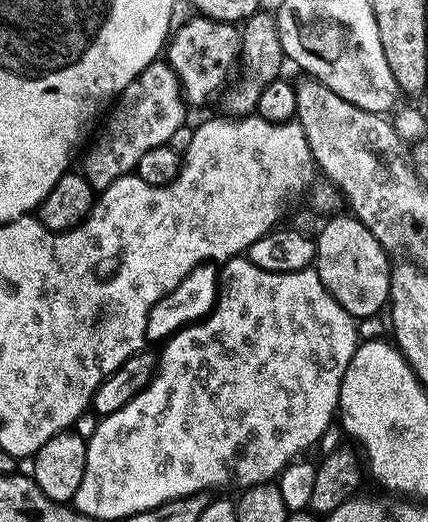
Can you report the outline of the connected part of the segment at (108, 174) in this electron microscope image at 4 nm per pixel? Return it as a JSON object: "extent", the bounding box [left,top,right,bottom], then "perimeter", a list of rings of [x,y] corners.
{"extent":[82,61,188,192],"perimeter":[[[157,61],[142,69],[142,73],[138,73],[116,98],[83,152],[82,174],[93,191],[102,192],[118,181],[118,177],[133,174],[147,151],[168,144],[178,127],[187,122],[186,113],[188,107],[183,91],[171,65],[167,61]]]}

